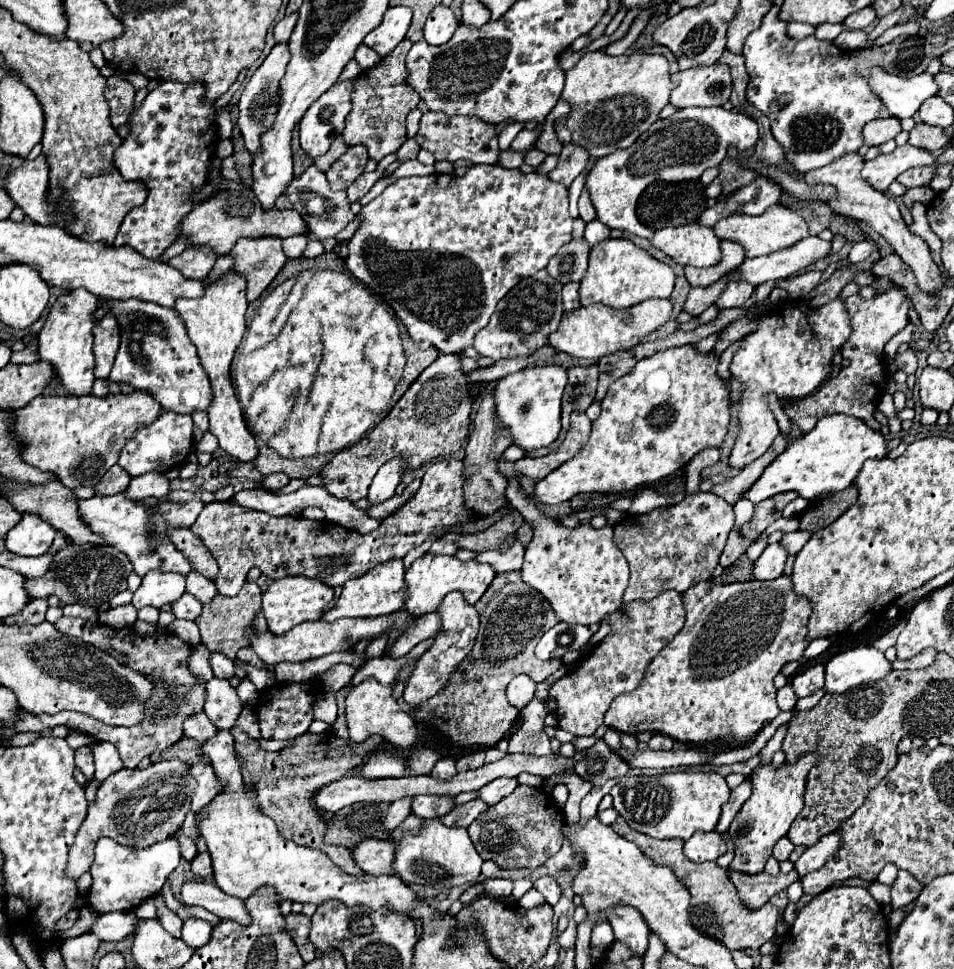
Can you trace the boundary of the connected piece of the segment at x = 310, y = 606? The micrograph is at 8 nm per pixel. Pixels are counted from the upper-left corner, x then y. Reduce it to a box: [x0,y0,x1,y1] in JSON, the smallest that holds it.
[263,576,333,636]

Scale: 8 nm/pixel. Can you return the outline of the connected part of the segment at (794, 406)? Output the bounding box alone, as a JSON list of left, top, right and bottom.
[783,286,909,434]

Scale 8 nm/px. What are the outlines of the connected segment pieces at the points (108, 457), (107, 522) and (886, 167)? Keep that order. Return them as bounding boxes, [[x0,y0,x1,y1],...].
[[15,390,161,486],[77,494,191,576],[861,144,935,192]]

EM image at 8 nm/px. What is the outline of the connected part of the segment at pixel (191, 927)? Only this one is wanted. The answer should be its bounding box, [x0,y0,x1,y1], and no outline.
[181,918,211,948]

